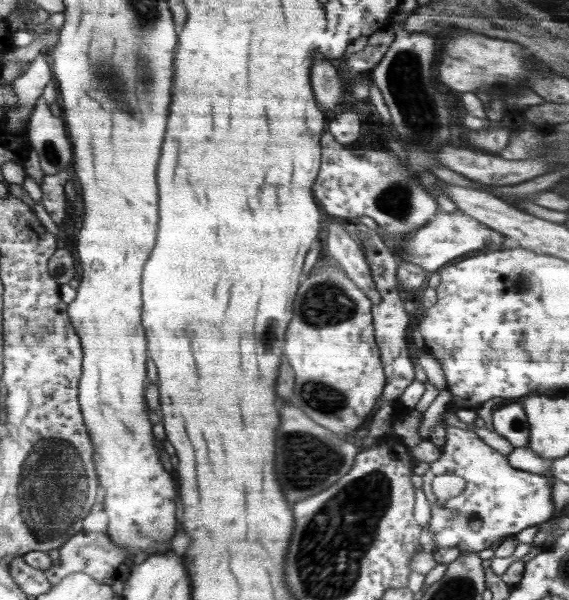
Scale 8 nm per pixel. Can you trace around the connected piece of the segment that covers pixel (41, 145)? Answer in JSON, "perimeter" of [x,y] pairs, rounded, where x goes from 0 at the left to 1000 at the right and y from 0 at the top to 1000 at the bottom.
{"perimeter":[[[70,163],[46,210],[51,240],[69,260],[72,282],[81,292],[102,290],[116,283],[127,270],[123,237],[105,197],[95,197],[91,183],[77,163]]]}

